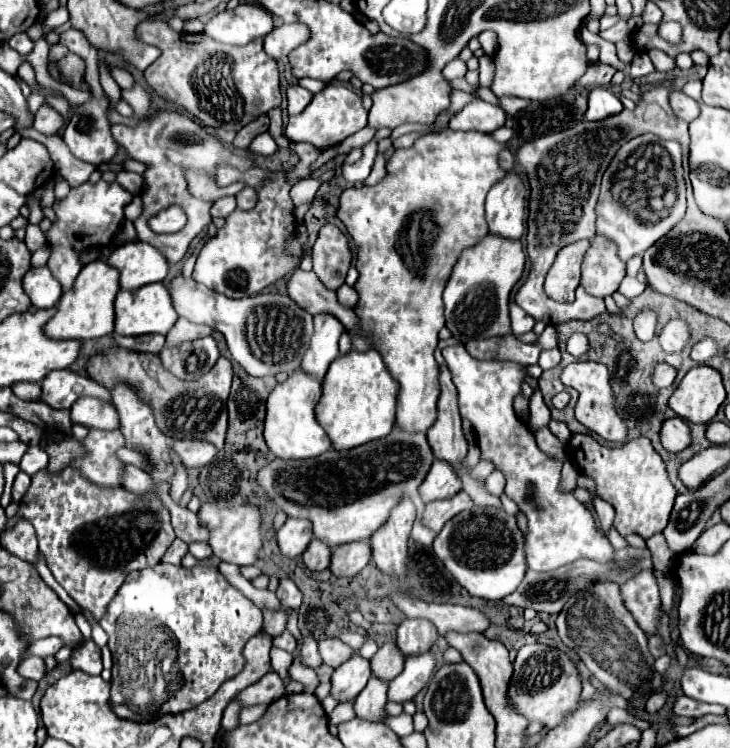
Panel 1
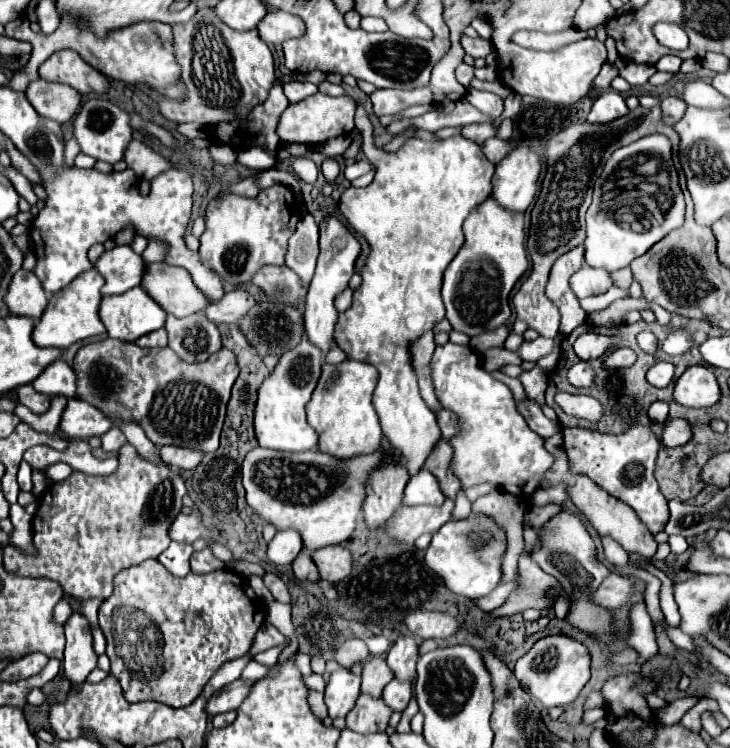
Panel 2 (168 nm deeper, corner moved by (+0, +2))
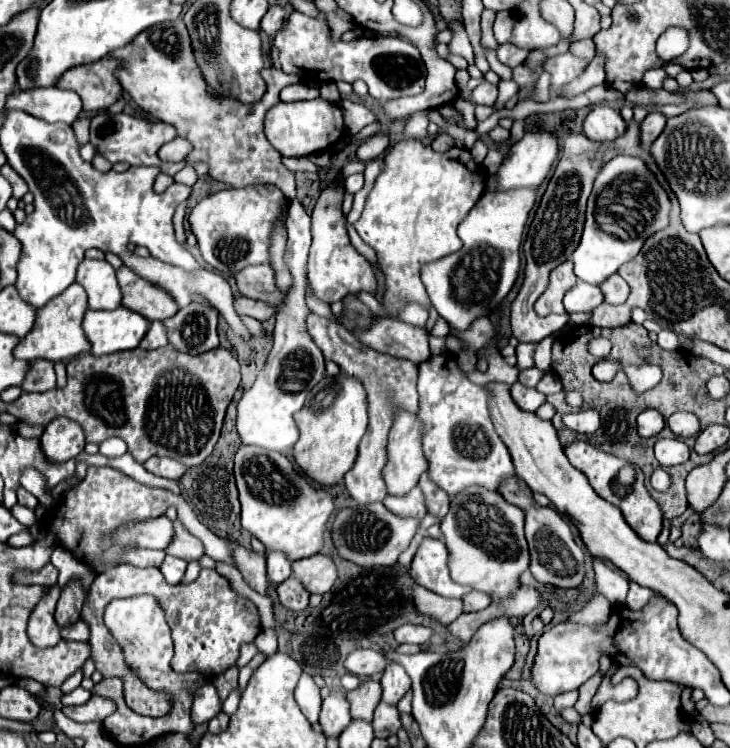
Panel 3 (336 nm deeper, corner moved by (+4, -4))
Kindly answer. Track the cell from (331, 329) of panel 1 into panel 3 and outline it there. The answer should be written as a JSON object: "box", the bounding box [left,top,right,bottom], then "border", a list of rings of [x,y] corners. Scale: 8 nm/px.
{"box":[307,176,377,304],"border":[[[341,176],[335,182],[329,182],[313,208],[313,222],[311,222],[311,236],[313,236],[313,244],[311,244],[311,252],[309,252],[309,260],[307,260],[307,274],[309,274],[309,282],[313,292],[327,304],[341,300],[343,296],[347,296],[349,292],[357,292],[357,290],[365,290],[369,294],[377,294],[377,280],[375,280],[375,272],[371,268],[371,264],[351,246],[349,242],[349,234],[347,234],[347,226],[345,226],[345,216],[341,212],[341,202],[343,202],[343,182]]]}

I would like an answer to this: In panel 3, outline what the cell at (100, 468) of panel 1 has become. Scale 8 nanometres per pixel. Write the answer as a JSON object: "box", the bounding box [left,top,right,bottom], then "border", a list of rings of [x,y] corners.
{"box":[99,438,127,458],"border":[[[107,438],[99,444],[99,454],[107,458],[117,458],[117,456],[123,456],[125,452],[127,452],[127,446],[123,444],[121,438]]]}

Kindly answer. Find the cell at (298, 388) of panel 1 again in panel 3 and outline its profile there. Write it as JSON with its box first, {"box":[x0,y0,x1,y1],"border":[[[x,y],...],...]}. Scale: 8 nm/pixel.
{"box":[237,200,325,452],"border":[[[299,200],[291,202],[287,216],[287,232],[289,240],[285,262],[293,274],[293,288],[287,298],[287,304],[277,316],[277,324],[273,330],[273,350],[269,352],[267,364],[237,404],[237,432],[241,436],[241,442],[275,452],[287,452],[297,442],[299,432],[295,428],[293,414],[303,406],[311,388],[325,374],[323,352],[319,352],[315,342],[305,332],[305,316],[309,314],[309,308],[305,304],[305,274],[307,256],[311,248],[311,216],[303,210]]]}

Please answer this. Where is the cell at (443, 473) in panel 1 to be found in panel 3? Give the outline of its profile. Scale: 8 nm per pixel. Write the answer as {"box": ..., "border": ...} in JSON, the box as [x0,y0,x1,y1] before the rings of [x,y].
{"box":[383,488,427,520],"border":[[[413,488],[405,496],[387,496],[383,498],[383,504],[393,514],[399,514],[401,518],[415,518],[421,520],[427,514],[427,508],[423,504],[423,494],[419,488]]]}

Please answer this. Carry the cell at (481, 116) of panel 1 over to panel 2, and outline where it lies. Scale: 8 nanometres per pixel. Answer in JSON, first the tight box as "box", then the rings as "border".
{"box":[465,90,503,120],"border":[[[469,90],[465,96],[479,112],[487,114],[491,120],[497,120],[503,112],[503,100],[497,94],[491,92],[479,92],[479,90]]]}

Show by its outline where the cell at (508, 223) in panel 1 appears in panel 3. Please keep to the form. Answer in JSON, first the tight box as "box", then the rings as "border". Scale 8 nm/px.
{"box":[499,132,559,190],"border":[[[527,132],[519,142],[513,144],[509,150],[507,158],[503,160],[499,168],[499,190],[511,190],[511,188],[521,188],[521,186],[531,186],[537,188],[545,176],[551,170],[551,164],[557,160],[559,154],[559,142],[553,132]]]}

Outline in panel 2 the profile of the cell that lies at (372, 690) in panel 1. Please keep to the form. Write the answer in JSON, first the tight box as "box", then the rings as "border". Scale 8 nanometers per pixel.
{"box":[347,694,391,732],"border":[[[361,694],[357,698],[355,708],[347,714],[347,728],[355,732],[385,732],[391,718],[391,708],[383,704],[381,698],[371,698],[367,694]]]}

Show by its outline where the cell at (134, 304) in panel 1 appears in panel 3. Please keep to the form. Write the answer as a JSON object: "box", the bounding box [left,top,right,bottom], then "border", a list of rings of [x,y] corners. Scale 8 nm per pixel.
{"box":[83,306,149,356],"border":[[[123,306],[115,310],[87,310],[83,316],[83,332],[91,342],[93,356],[133,350],[147,330],[149,320]]]}

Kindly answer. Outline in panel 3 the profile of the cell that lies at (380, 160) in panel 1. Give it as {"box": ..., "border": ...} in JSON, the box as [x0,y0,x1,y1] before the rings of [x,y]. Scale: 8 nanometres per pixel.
{"box":[405,112,429,138],"border":[[[415,112],[415,114],[407,120],[405,136],[407,136],[407,138],[425,138],[425,136],[429,136],[429,134],[427,134],[427,124],[429,124],[427,112]]]}

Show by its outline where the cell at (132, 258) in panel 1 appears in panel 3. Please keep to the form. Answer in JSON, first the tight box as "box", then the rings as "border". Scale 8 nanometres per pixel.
{"box":[75,258,121,310],"border":[[[85,258],[77,268],[75,282],[85,288],[91,310],[115,310],[115,306],[121,306],[119,282],[109,262]]]}

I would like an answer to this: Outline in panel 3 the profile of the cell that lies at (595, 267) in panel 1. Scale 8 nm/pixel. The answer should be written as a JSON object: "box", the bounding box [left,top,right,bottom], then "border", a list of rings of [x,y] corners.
{"box":[563,280,603,314],"border":[[[581,280],[563,298],[563,306],[565,306],[567,314],[573,314],[573,312],[591,312],[601,302],[603,302],[603,294],[601,294],[599,286],[593,286],[593,284],[581,282]]]}

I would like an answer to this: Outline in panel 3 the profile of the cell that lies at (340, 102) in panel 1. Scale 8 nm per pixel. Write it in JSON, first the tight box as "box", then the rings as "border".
{"box":[265,98,343,156],"border":[[[323,98],[307,102],[277,102],[265,114],[265,136],[281,156],[309,156],[319,150],[329,150],[343,136],[343,112],[337,104]]]}

